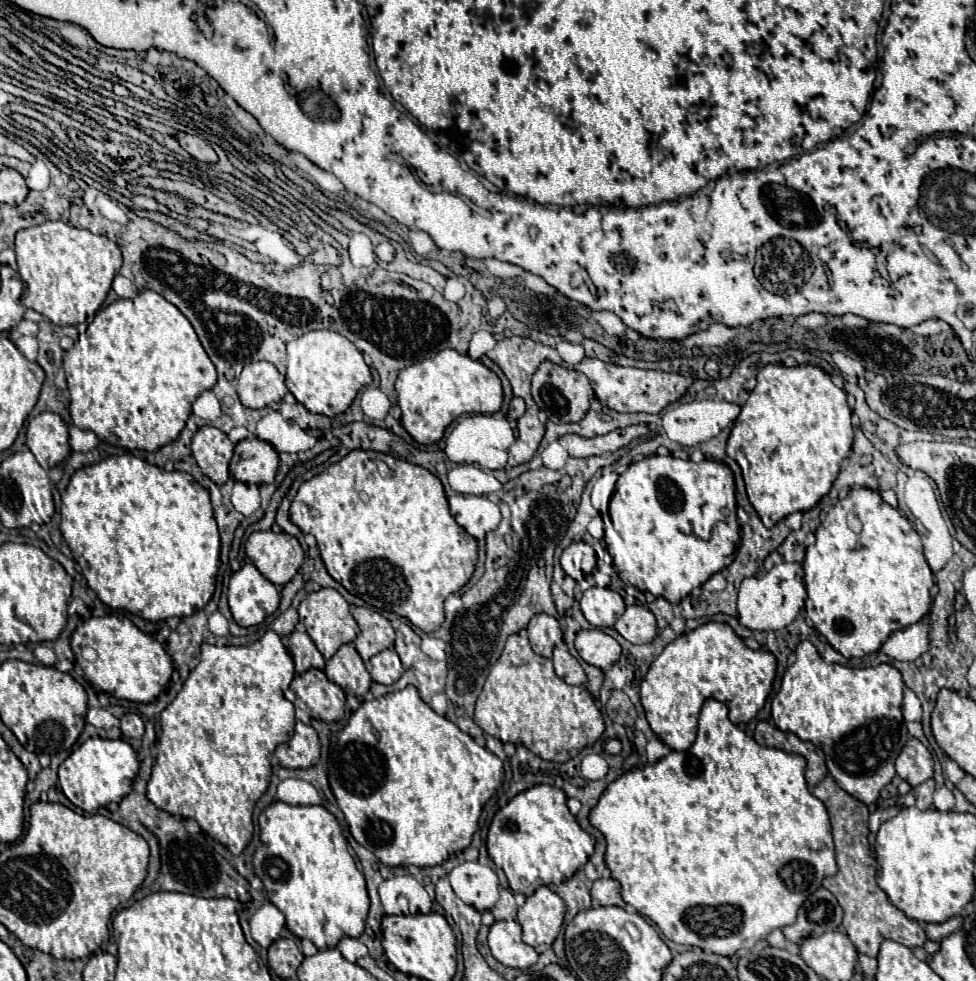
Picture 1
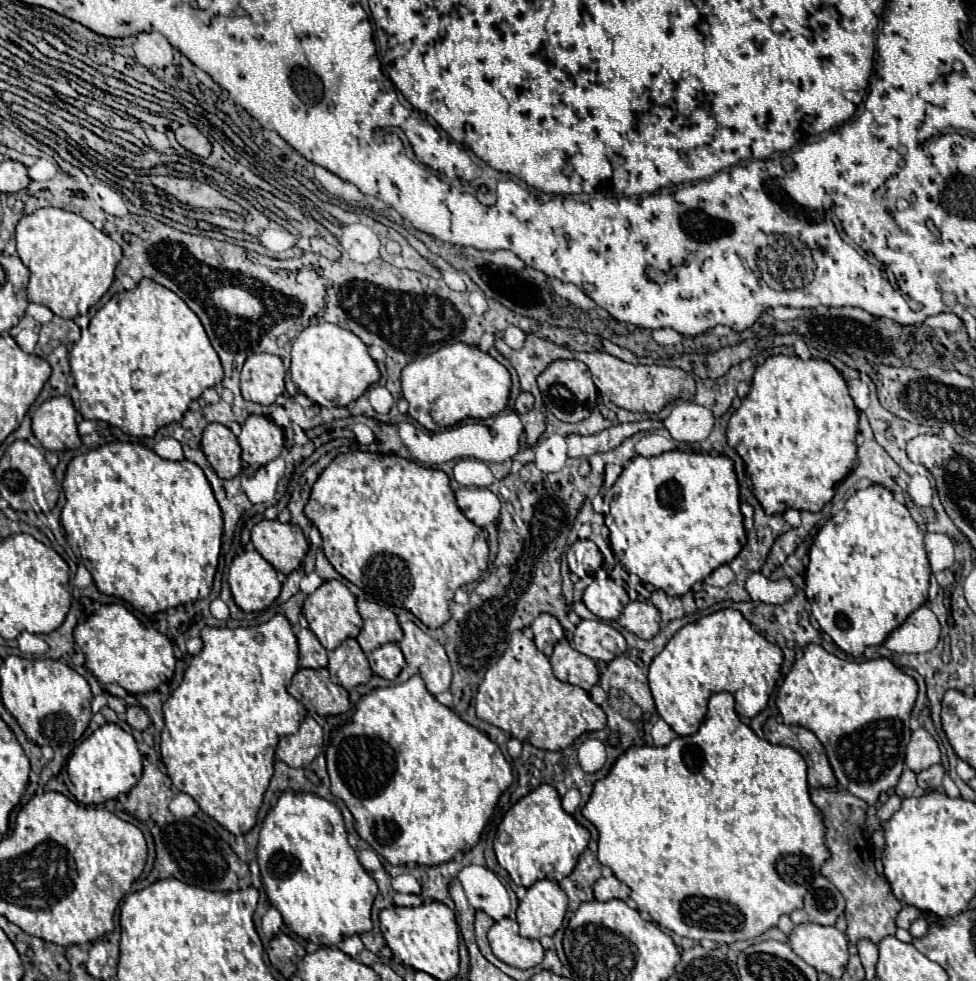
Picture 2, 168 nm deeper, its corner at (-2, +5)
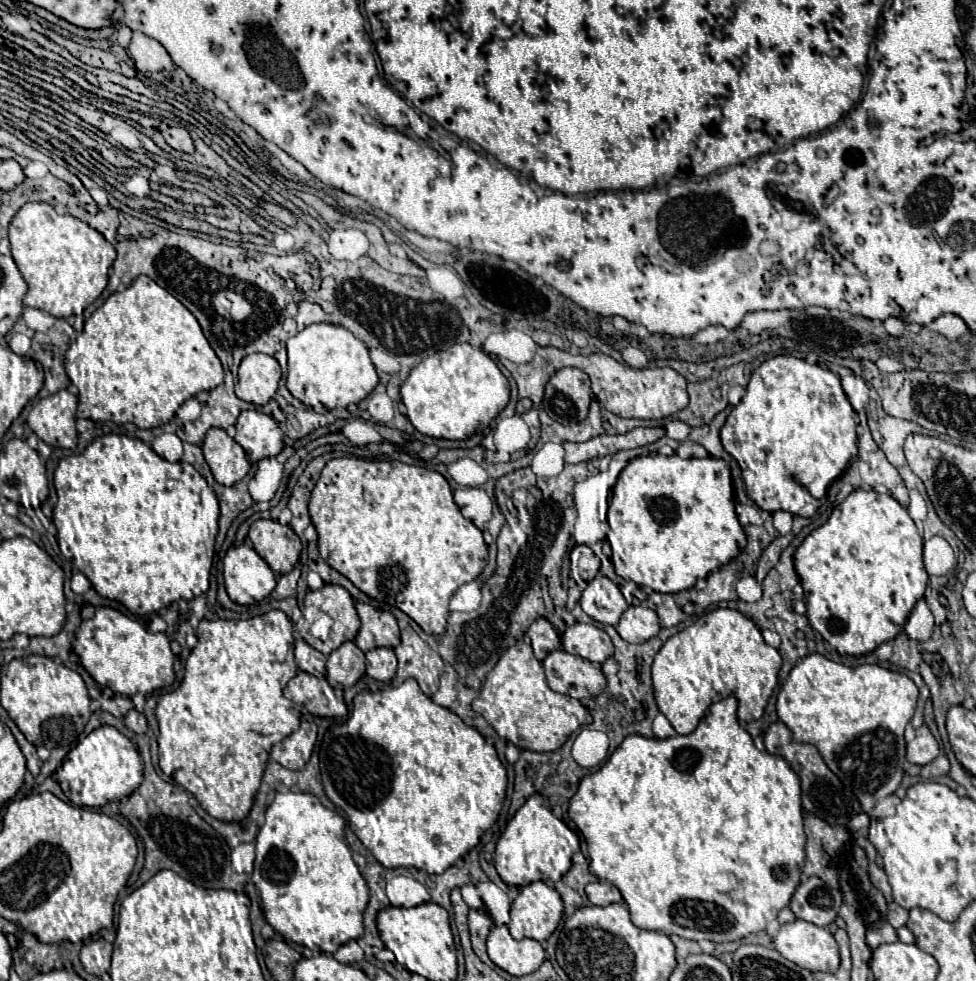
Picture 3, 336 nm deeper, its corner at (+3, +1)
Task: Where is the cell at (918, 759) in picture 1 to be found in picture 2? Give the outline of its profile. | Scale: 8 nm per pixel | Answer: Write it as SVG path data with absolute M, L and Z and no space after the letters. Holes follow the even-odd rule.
M919 728L917 732L913 732L911 742L907 746L905 764L913 772L921 772L921 770L937 764L939 760L941 760L941 752L939 752L939 746L933 740L933 736L925 728Z

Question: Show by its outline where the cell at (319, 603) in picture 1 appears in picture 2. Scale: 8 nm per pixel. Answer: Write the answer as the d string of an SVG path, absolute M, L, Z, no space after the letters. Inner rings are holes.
M337 580L323 582L303 604L303 616L309 622L309 630L317 636L317 640L327 648L335 650L343 640L355 638L361 632L363 620L355 606L355 596L349 592L349 588Z

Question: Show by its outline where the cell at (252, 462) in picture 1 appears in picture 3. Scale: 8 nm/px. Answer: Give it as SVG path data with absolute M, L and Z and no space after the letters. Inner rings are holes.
M256 410L240 412L234 440L244 448L246 458L252 464L278 456L284 448L284 434L278 428L278 422Z

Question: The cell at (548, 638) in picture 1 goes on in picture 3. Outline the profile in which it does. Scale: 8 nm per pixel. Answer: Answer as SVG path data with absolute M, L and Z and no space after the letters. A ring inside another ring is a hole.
M538 618L526 632L532 640L532 648L534 648L534 656L542 662L546 658L548 652L558 650L560 648L560 636L556 634L556 630L552 628L552 624L548 620Z

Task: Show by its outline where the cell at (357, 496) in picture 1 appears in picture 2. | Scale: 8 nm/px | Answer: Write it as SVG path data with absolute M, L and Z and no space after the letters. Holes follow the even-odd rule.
M347 452L347 454L339 454L319 476L319 480L315 482L313 490L311 490L311 498L305 506L305 514L307 518L319 528L321 538L323 538L323 552L327 556L327 560L331 562L331 566L349 582L353 582L355 586L359 586L363 592L371 594L379 604L383 606L397 606L397 608L405 608L409 612L413 612L427 628L437 630L439 626L443 626L451 614L449 614L449 604L453 600L453 594L457 588L475 582L485 570L487 570L487 558L489 558L489 546L485 542L483 530L477 528L471 520L467 520L467 516L459 510L453 490L449 486L449 476L443 470L431 470L431 468L423 468L417 462L405 460L401 456L395 454L373 454L373 452Z

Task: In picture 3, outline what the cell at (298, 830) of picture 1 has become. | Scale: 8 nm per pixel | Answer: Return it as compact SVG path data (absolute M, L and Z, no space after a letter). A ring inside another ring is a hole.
M278 792L266 808L266 822L256 838L256 860L252 880L262 896L266 922L286 940L334 954L344 942L356 940L364 934L362 914L368 906L368 886L352 860L352 852L344 838L344 818L338 812L320 804L308 792Z

